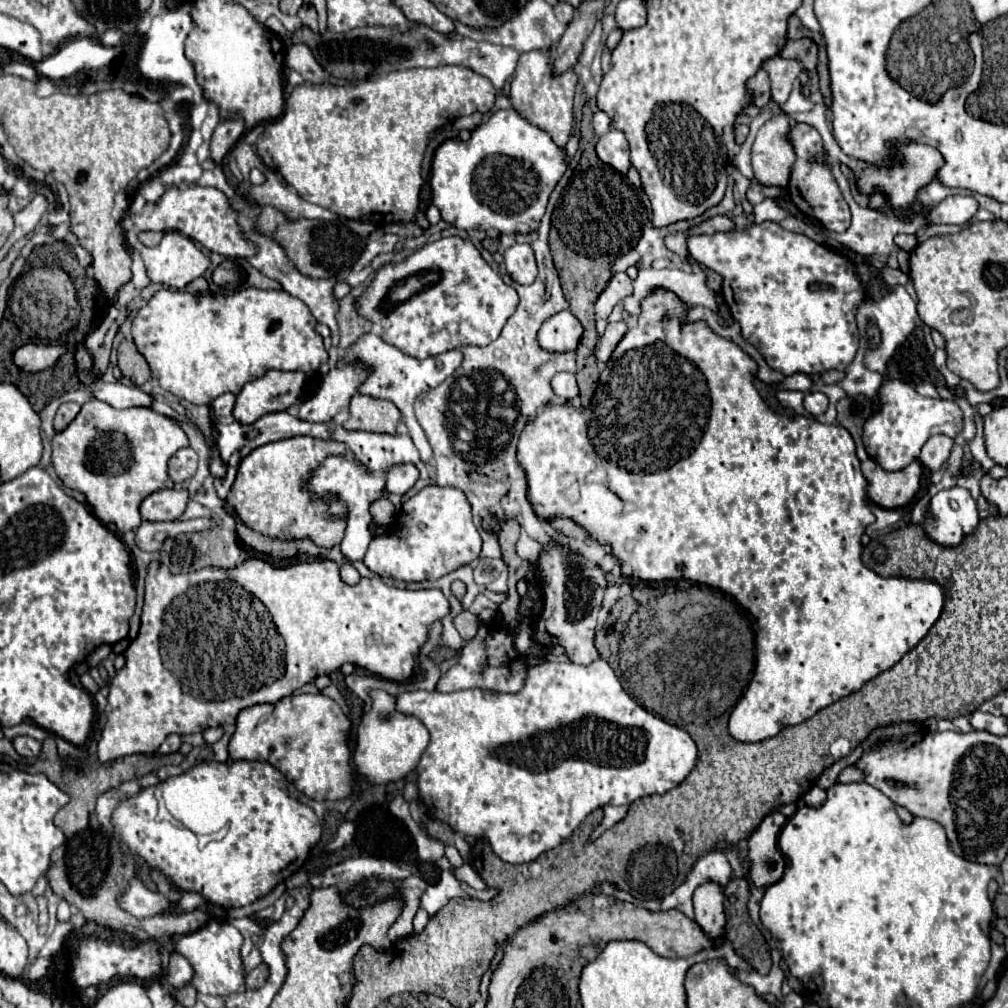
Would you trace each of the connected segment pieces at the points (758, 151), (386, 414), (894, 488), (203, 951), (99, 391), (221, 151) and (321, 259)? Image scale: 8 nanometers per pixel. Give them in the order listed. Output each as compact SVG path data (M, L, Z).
M778 111L758 131L752 145L752 167L758 183L780 187L788 185L788 177L796 161L794 147L788 139L790 129L790 117L784 111Z
M356 393L350 399L348 419L342 425L354 431L360 429L374 433L396 433L398 421L400 421L400 411L396 411L396 405L392 401Z
M868 459L862 463L862 473L868 481L868 497L884 509L898 509L908 505L918 493L922 463L914 461L904 471L890 473L884 471L874 459Z
M208 921L204 927L200 927L194 933L186 933L176 937L176 951L184 955L192 969L194 969L194 987L198 993L208 995L230 995L230 993L242 993L246 989L244 985L244 969L242 969L242 935L238 929L228 925L226 921Z
M98 379L98 381L92 381L90 385L86 385L86 391L92 397L96 397L96 399L100 399L100 401L116 407L116 409L150 407L152 405L152 397L150 395L146 395L144 391L140 391L134 385L128 387L128 385L120 383L120 381L116 381L116 383L104 383L104 381Z
M232 117L228 121L222 121L214 135L212 135L212 143L210 143L210 159L216 165L222 165L224 157L232 151L232 147L242 139L244 135L244 123L240 117Z
M260 207L260 215L254 223L254 229L272 237L284 251L286 257L290 259L290 263L294 263L294 267L312 279L330 279L330 277L338 277L340 273L348 271L358 257L362 255L368 235L376 229L370 223L362 223L362 221L332 221L332 223L324 223L324 221L312 221L312 219L294 219L288 221L284 219L284 213L274 209L274 207Z

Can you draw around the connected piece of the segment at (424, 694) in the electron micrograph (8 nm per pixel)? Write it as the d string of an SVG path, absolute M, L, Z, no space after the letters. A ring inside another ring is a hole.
M546 658L542 665L536 665L528 669L524 687L518 693L496 693L488 689L464 689L464 691L452 691L452 693L440 693L440 691L408 691L396 697L398 711L406 715L418 717L426 729L430 731L430 743L422 755L422 759L417 766L418 775L417 787L419 799L434 815L436 809L436 819L444 821L450 825L454 831L462 833L464 837L484 837L490 841L494 853L506 861L506 863L528 863L534 861L540 853L554 849L560 845L570 833L590 815L596 807L602 805L628 805L644 795L654 795L654 793L666 793L680 785L686 775L694 769L696 759L698 759L698 749L694 739L680 727L666 723L658 715L648 713L644 707L640 707L620 685L618 677L614 675L612 667L604 659L596 659L590 665L576 665L570 660L560 661L553 658ZM564 731L564 737L552 737L552 733Z

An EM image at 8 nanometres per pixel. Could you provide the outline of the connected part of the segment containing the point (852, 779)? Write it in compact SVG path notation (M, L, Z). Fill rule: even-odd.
M846 767L838 775L838 783L856 783L862 779L864 779L864 775L860 775L860 771L856 771L856 767Z

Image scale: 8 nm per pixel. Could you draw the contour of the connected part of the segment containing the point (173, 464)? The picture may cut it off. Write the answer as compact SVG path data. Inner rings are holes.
M186 447L176 451L170 461L168 461L168 477L174 483L184 483L190 481L196 473L196 465L198 465L198 455L194 449Z

